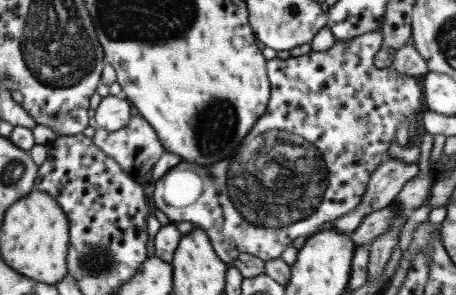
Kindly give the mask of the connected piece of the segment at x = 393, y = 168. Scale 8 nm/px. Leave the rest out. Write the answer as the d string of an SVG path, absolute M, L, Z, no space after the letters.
M387 160L381 162L371 174L366 183L360 202L347 213L335 218L332 228L351 234L369 212L383 209L396 199L403 184L409 181L418 168L416 163L405 163L402 160Z

